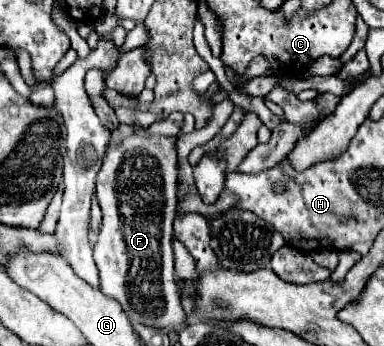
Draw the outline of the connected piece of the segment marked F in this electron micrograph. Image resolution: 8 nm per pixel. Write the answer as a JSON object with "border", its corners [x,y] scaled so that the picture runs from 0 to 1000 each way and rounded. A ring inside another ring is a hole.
{"border":[[[344,390],[307,419],[281,413],[266,483],[250,506],[250,575],[266,604],[266,662],[245,708],[245,754],[260,783],[266,847],[302,864],[333,905],[339,928],[391,939],[406,951],[474,951],[479,899],[453,806],[453,725],[448,725],[448,639],[458,627],[458,436],[453,396],[365,396]]]}

